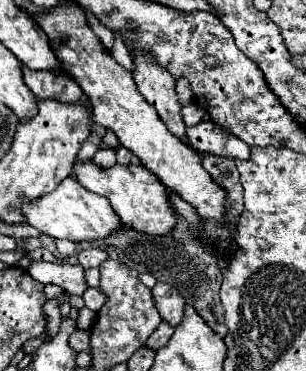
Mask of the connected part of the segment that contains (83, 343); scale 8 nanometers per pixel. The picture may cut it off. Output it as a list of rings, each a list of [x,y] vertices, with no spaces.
[[[74,330],[72,336],[70,336],[70,346],[76,350],[76,352],[90,352],[90,338],[88,338],[88,330]]]

